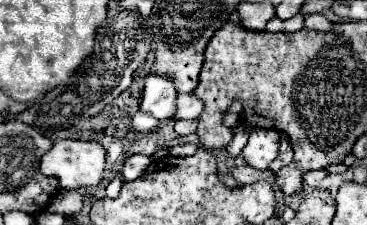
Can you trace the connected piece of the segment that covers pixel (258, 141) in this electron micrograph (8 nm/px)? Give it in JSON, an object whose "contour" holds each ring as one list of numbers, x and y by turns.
{"contour":[[254,130,248,138,248,144,242,150,242,156,248,162,248,166,266,170,278,154,278,142,280,134,276,130]]}

